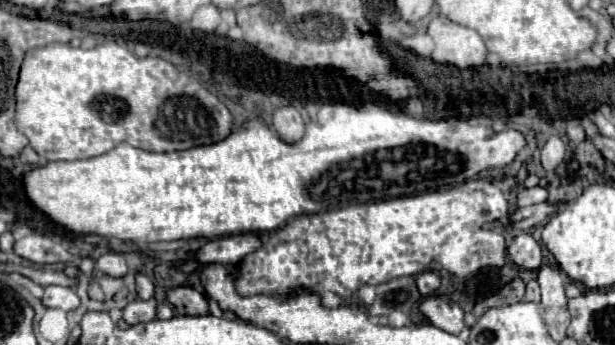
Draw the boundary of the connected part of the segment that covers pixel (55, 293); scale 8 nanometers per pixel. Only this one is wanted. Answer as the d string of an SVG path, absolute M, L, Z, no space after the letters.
M47 286L41 302L43 302L43 306L61 308L61 310L69 312L79 306L79 296L75 294L73 288L67 288L67 286Z

